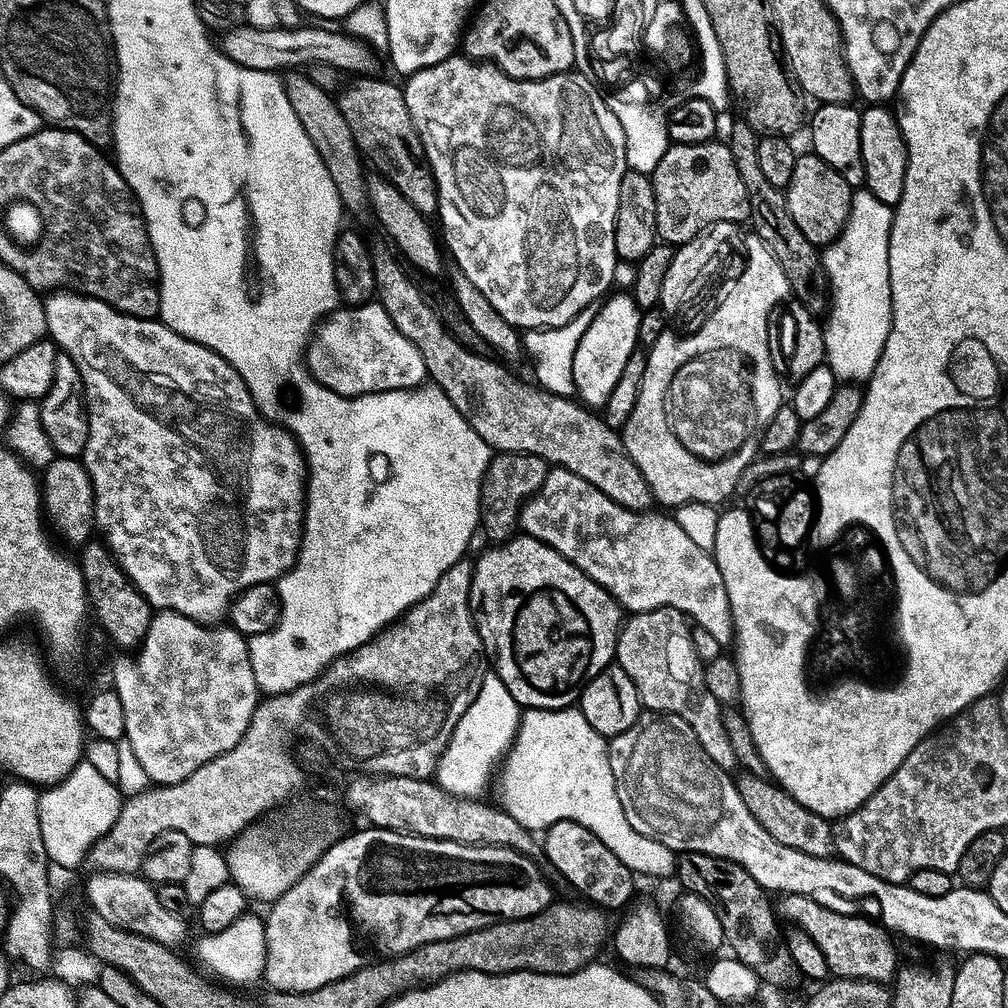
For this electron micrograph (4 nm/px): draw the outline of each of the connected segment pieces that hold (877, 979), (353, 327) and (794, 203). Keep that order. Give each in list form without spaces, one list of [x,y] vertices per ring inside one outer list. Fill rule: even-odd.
[[[787,896],[783,897],[784,916],[797,928],[801,928],[814,942],[818,942],[818,950],[826,954],[829,973],[836,978],[859,977],[861,980],[873,980],[875,984],[887,985],[897,975],[896,948],[892,945],[893,937],[879,923],[871,924],[860,916],[843,916],[840,912],[831,912],[828,908],[820,905],[819,899],[810,896]]]
[[[379,302],[344,306],[316,329],[308,346],[308,369],[322,386],[339,396],[374,396],[377,392],[410,391],[429,379],[426,362],[403,336]]]
[[[815,153],[797,157],[794,177],[786,189],[788,209],[802,234],[819,248],[828,247],[840,239],[852,214],[854,189],[833,167],[826,165]]]

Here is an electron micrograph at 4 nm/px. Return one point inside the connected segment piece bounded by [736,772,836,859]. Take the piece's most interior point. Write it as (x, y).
(787, 821)

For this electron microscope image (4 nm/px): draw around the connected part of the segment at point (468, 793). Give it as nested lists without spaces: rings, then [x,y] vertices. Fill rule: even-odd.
[[[495,674],[485,675],[477,700],[470,706],[470,710],[464,712],[462,722],[458,722],[458,730],[454,730],[452,740],[444,751],[443,758],[440,759],[440,766],[434,773],[440,787],[449,796],[483,797],[480,795],[487,790],[491,780],[493,783],[498,765],[512,751],[512,746],[516,743],[521,715],[520,704],[514,702],[502,678],[498,678]],[[492,771],[494,771],[493,776]]]

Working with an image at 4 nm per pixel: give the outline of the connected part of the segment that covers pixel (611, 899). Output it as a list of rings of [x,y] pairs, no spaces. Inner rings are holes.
[[[563,820],[543,833],[542,843],[547,863],[552,863],[553,870],[574,891],[581,892],[584,895],[581,897],[587,903],[612,914],[619,908],[627,909],[633,903],[632,895],[635,894],[638,883],[636,873],[622,866],[622,862],[618,862],[614,855],[614,850],[610,850],[595,834],[586,830],[586,826]]]

